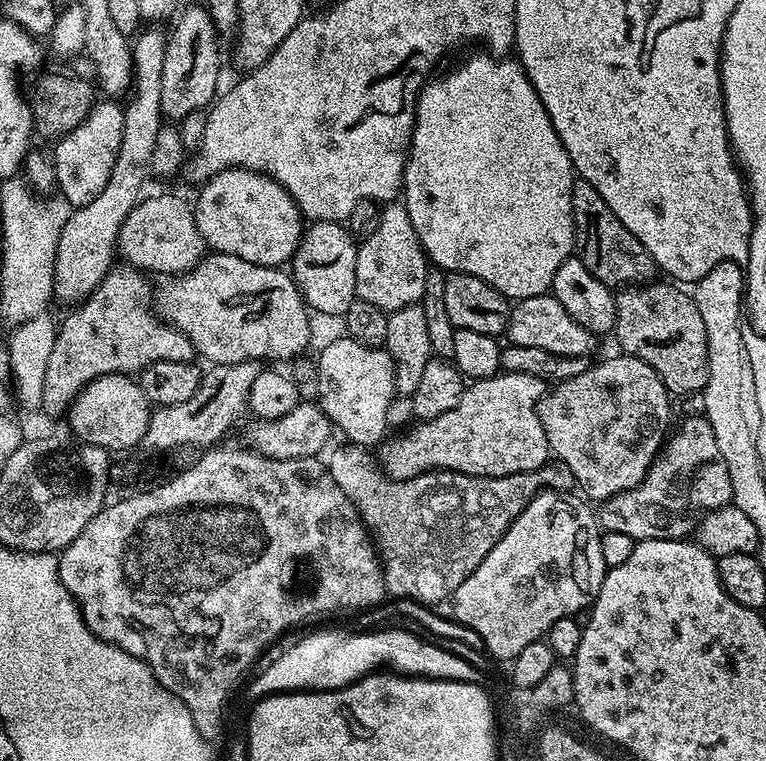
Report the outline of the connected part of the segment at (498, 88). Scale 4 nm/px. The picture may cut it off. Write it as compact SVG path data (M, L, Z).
M483 54L484 56L472 56L465 62L461 68L456 68L449 74L445 80L436 80L432 78L425 83L420 90L420 95L416 98L416 124L412 128L412 145L408 147L408 158L404 161L404 187L402 189L402 203L404 209L410 214L410 222L414 222L414 230L420 239L420 245L424 247L424 251L429 261L435 267L444 269L445 273L465 272L474 278L482 278L482 282L486 282L490 286L494 286L494 290L498 290L502 295L508 297L509 301L525 300L526 298L534 298L535 296L545 295L551 289L554 282L554 274L558 274L558 266L562 266L562 262L569 259L573 255L576 247L576 235L574 234L574 218L572 217L572 182L574 179L574 169L570 162L570 154L566 154L566 146L562 146L562 142L558 138L558 134L554 130L554 126L550 122L550 118L546 114L546 110L542 106L542 102L538 98L538 94L534 90L534 86L530 82L530 78L524 72L524 67L520 65L519 59L516 58L497 58L491 54Z

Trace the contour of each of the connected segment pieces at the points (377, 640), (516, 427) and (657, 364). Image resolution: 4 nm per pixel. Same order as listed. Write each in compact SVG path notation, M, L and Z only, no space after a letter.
M324 626L319 630L309 631L312 632L309 636L307 634L301 635L296 646L286 649L278 662L272 663L265 673L255 677L255 687L252 688L252 692L261 693L264 697L281 692L299 692L301 690L321 692L331 684L341 684L342 687L347 689L348 684L354 682L354 678L360 676L360 672L364 672L364 668L372 668L372 664L376 664L376 660L392 660L392 664L396 664L398 671L405 677L418 676L429 680L459 680L461 684L481 683L482 672L472 666L470 662L466 662L465 659L458 657L456 654L448 653L439 643L433 642L407 627L384 626L379 630L360 630L357 631L357 636L352 632L339 632L336 628L328 627L332 626Z
M501 371L489 380L473 380L454 410L417 423L417 428L379 445L379 463L389 480L414 478L423 472L448 468L471 476L505 476L533 472L548 463L546 434L536 409L546 395L545 381L530 374Z
M650 282L628 286L616 295L613 335L625 355L651 366L671 395L703 391L708 380L706 326L695 299L675 283Z

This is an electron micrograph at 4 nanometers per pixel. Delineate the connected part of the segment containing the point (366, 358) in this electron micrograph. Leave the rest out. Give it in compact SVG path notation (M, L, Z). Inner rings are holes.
M341 335L341 340L332 340L320 352L320 361L316 364L316 392L322 411L330 418L333 429L344 435L345 441L357 446L379 445L385 439L384 431L388 428L388 411L392 408L392 400L396 396L396 379L392 355L388 349L362 346L362 342L353 340L351 336Z

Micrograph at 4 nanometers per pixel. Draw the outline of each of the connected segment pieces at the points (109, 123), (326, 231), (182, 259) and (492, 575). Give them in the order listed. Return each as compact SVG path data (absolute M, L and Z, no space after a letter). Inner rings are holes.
M104 98L93 103L90 114L74 130L55 141L56 153L50 159L56 167L56 188L59 195L72 208L94 202L106 182L110 182L110 170L114 170L114 158L118 158L118 146L122 146L123 107L115 99Z
M322 220L312 222L305 227L300 245L290 261L290 275L296 284L304 303L313 313L321 312L324 316L343 317L346 310L350 310L350 302L357 299L356 294L356 250L358 244L351 232L343 223Z
M164 192L161 196L145 195L140 203L134 206L134 210L130 210L130 214L126 214L126 218L122 222L122 230L116 236L116 247L119 259L124 259L121 261L127 262L131 267L139 268L145 274L188 272L196 267L206 255L206 245L202 234L198 234L193 205L189 201L187 204L182 197L175 196L172 192Z
M541 490L526 506L526 510L514 518L490 554L482 558L478 570L474 570L474 574L470 574L470 578L466 578L466 582L462 582L462 586L452 593L451 615L457 622L476 632L479 643L489 657L497 656L504 662L511 661L520 653L522 646L530 646L530 642L547 637L550 626L554 626L558 618L573 617L576 611L591 608L595 602L606 569L602 562L602 529L597 513L591 512L588 507L587 499L572 492Z

